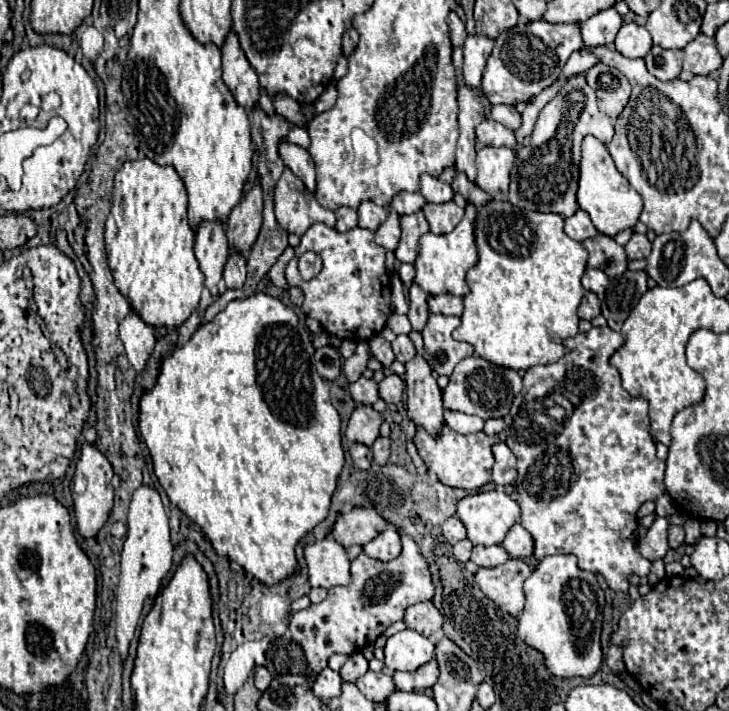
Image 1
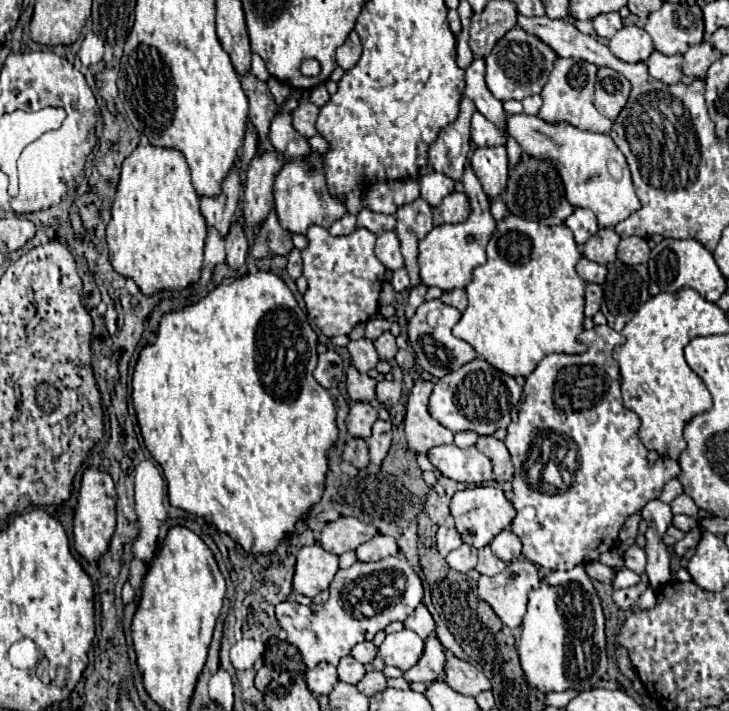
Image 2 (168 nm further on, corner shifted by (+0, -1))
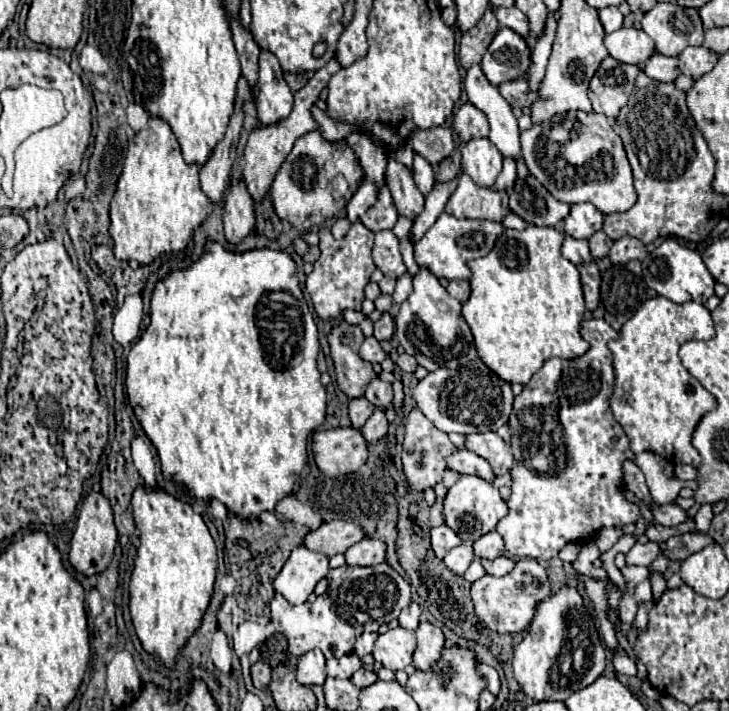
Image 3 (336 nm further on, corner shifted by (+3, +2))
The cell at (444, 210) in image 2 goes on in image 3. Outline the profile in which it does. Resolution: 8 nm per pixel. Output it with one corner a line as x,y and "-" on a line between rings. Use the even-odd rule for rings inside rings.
461,174
457,190
449,196
445,212
457,218
485,218
501,222
511,212
511,208
507,192
481,188
467,174

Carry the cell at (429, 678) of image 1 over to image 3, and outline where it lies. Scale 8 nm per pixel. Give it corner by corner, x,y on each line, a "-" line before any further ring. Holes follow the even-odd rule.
425,620
417,626
415,638
417,638
417,650
413,654
413,668
429,670
429,666
437,662
437,658
441,658
441,650
445,644
443,632
439,626

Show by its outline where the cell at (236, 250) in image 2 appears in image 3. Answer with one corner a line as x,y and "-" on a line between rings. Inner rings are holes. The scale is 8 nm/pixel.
239,180
235,186
229,186
229,190
225,192
223,224
225,224
225,236
231,244
241,242
253,230
255,202
247,192
245,180

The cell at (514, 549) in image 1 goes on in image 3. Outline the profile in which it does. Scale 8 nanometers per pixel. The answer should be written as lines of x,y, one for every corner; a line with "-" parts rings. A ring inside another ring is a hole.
495,530
473,542
473,554
479,560
493,560
497,556
503,556
503,552
505,552
505,542
501,542
501,536

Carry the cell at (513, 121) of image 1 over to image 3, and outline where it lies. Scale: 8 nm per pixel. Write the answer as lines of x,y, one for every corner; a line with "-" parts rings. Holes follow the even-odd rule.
573,112
567,114
567,140
555,142
551,136
551,128
557,122
563,122
563,118
565,116
555,116
521,132
523,160
529,168
529,174
537,178
543,188
561,202
593,202
603,214
629,210
637,202
637,194
633,188
631,166
619,134
615,134
603,114

